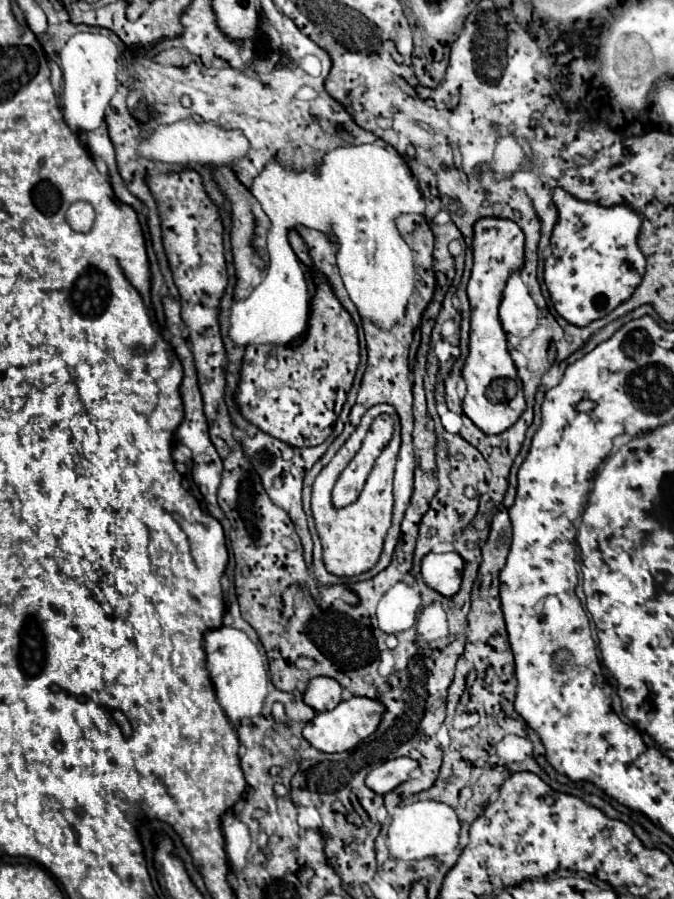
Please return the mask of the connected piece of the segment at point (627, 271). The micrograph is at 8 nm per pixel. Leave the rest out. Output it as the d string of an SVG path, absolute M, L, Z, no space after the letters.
M555 189L553 201L559 209L557 225L553 227L551 235L551 257L545 261L545 285L551 295L555 311L571 325L585 327L595 319L605 317L611 313L617 305L627 301L633 291L639 287L643 275L645 275L645 257L637 247L639 227L641 227L641 215L629 209L627 205L615 205L615 207L601 207L597 203L587 203L571 197L563 189Z

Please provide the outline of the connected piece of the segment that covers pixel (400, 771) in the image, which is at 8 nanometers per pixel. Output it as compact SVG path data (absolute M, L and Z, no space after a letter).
M397 757L393 761L385 761L365 777L365 785L369 789L373 789L375 793L385 795L391 789L395 789L397 785L401 785L403 781L407 781L409 773L417 767L419 767L419 763L409 757Z

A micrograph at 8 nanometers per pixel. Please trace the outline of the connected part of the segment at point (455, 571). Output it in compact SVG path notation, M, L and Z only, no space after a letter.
M429 553L423 557L421 575L425 583L445 597L459 591L463 573L463 559L457 553Z

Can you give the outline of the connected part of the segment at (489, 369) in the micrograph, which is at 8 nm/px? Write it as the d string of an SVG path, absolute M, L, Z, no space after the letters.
M485 217L475 223L473 269L467 283L467 295L471 303L471 335L469 355L461 369L461 375L467 383L463 411L487 435L503 433L515 425L525 411L523 389L517 387L517 369L507 349L507 335L497 317L503 287L509 275L523 267L523 261L523 231L517 227L517 223L497 217Z

